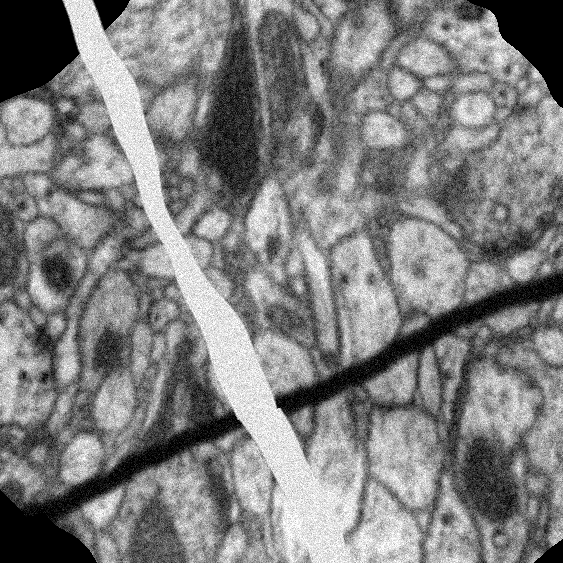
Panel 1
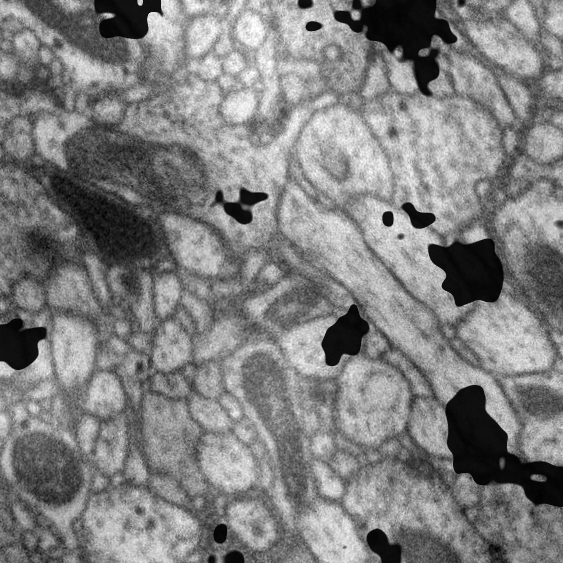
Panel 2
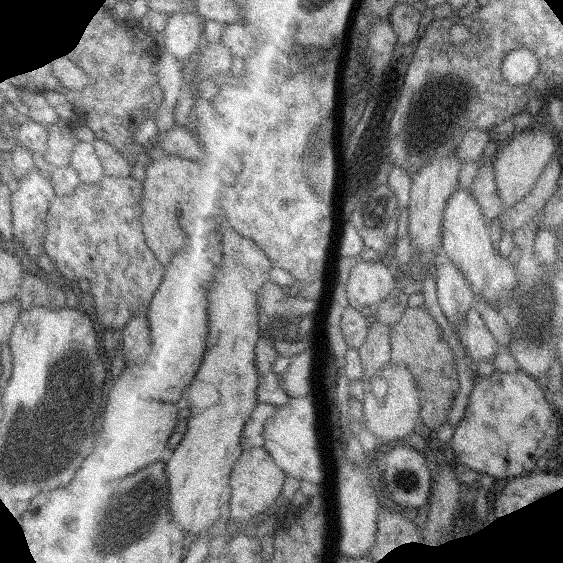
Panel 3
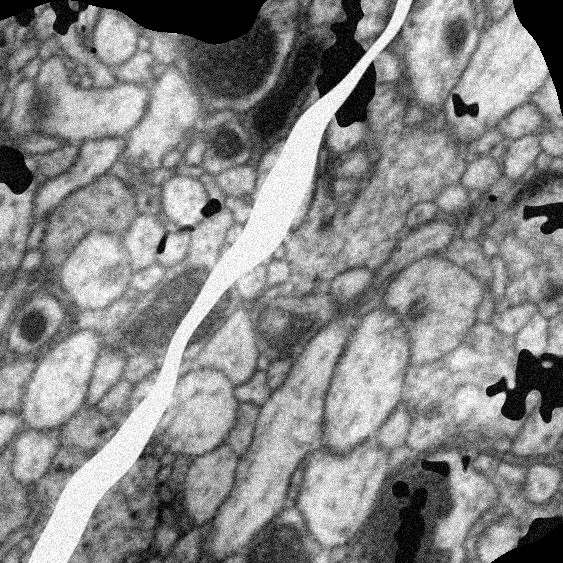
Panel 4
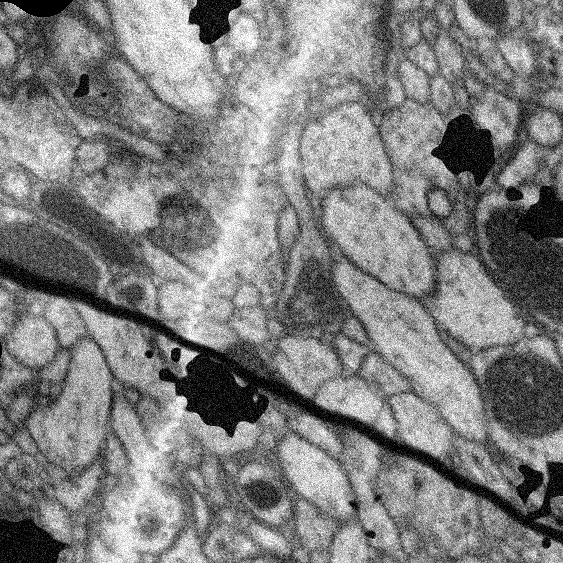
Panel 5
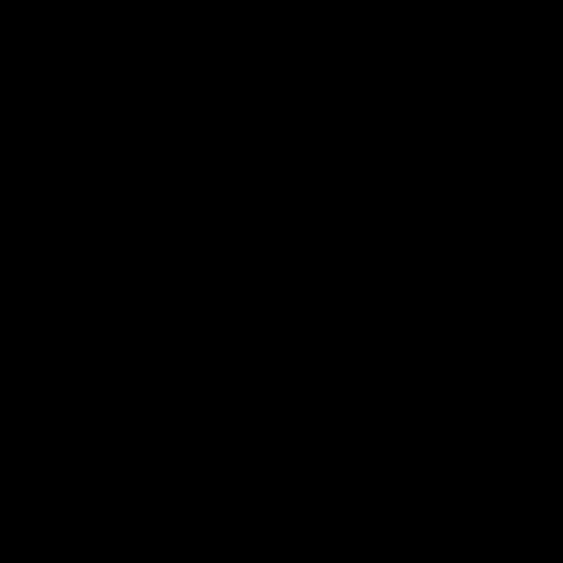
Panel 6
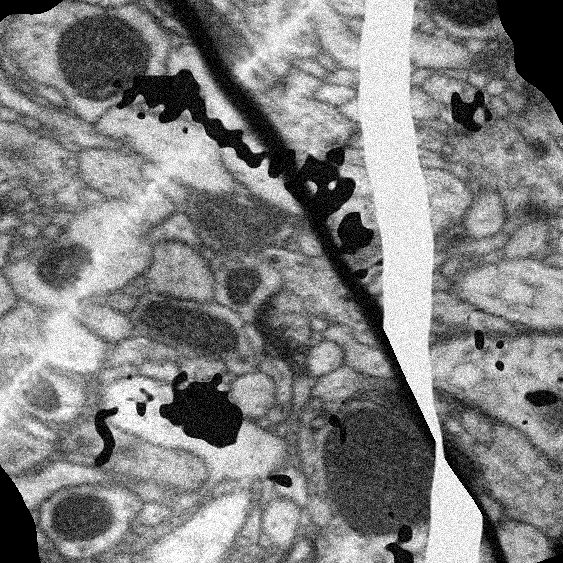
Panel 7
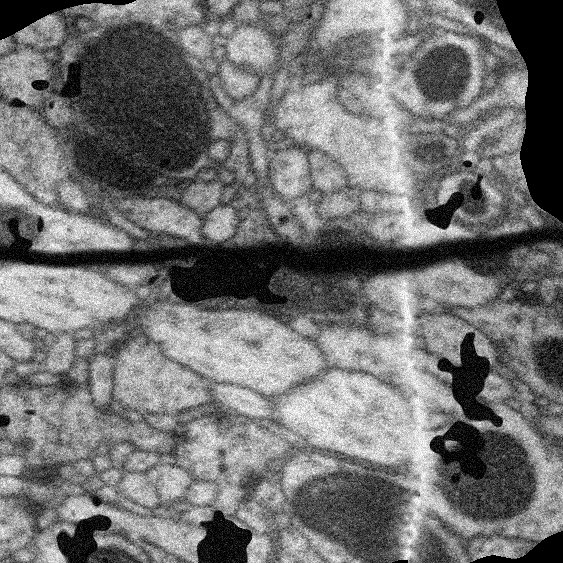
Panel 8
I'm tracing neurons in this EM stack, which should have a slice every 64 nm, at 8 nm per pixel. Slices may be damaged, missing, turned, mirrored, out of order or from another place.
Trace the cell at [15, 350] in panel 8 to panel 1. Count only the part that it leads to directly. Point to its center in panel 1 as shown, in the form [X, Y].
[474, 110]

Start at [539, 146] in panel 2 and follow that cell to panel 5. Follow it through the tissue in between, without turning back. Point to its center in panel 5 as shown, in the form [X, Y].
[541, 126]

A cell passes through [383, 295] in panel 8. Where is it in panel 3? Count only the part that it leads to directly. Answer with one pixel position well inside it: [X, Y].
[251, 437]

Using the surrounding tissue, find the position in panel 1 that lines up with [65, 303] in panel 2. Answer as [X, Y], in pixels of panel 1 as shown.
[112, 147]

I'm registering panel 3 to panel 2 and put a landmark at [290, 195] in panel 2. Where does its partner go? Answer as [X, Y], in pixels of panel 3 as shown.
[240, 240]

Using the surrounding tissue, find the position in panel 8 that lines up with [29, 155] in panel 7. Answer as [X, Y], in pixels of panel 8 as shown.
[556, 360]

